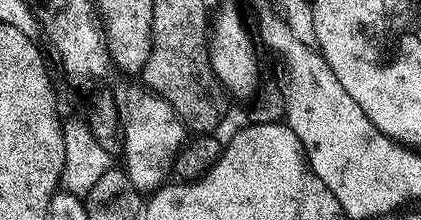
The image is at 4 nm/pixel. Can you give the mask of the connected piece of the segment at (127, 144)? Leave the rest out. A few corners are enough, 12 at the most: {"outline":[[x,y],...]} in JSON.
{"outline":[[143,85],[120,94],[122,169],[165,185],[186,127]]}

